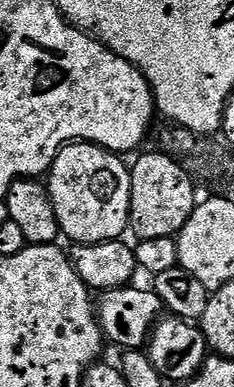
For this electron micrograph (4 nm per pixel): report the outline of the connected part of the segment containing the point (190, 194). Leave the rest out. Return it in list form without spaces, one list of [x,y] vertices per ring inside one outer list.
[[[159,153],[144,154],[130,166],[132,187],[128,225],[131,233],[136,233],[140,240],[176,238],[198,205],[196,186],[192,183],[193,175],[173,155]]]

